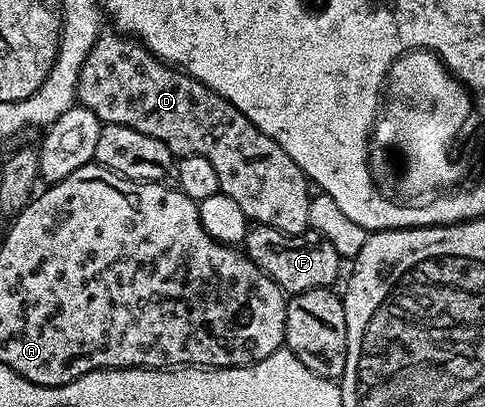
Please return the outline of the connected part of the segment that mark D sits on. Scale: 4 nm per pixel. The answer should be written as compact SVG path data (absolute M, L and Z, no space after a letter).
M118 31L110 32L100 32L81 67L77 83L78 104L93 111L103 125L133 127L133 131L141 131L141 135L153 135L153 139L161 139L161 143L165 143L165 147L169 147L176 158L201 155L209 159L209 163L213 163L213 168L217 170L219 192L229 195L229 199L241 207L248 222L268 225L292 235L308 232L309 203L313 193L301 167L297 167L297 163L285 155L285 147L269 139L269 135L265 135L245 114L237 111L229 99L217 95L205 87L205 83L193 79L182 69L160 61L142 41Z

